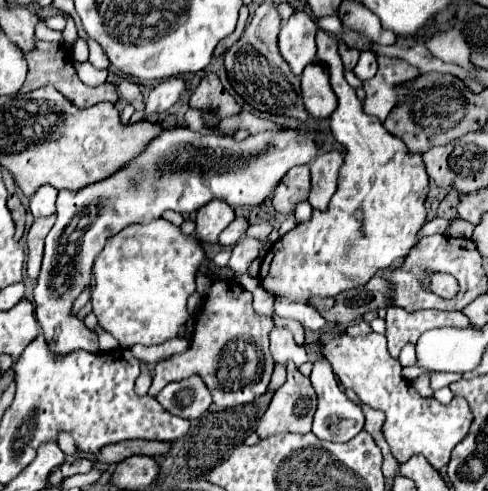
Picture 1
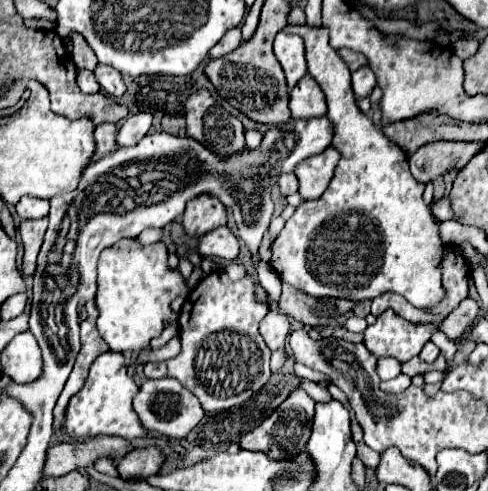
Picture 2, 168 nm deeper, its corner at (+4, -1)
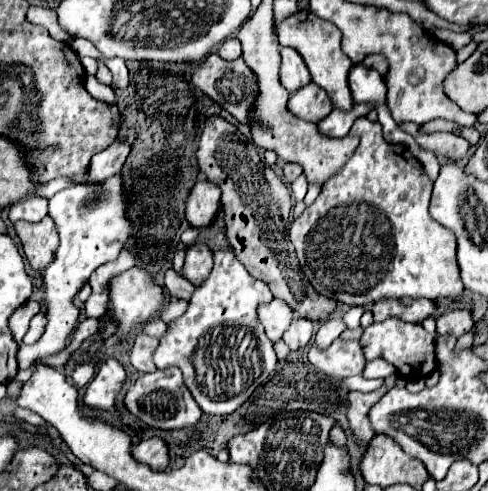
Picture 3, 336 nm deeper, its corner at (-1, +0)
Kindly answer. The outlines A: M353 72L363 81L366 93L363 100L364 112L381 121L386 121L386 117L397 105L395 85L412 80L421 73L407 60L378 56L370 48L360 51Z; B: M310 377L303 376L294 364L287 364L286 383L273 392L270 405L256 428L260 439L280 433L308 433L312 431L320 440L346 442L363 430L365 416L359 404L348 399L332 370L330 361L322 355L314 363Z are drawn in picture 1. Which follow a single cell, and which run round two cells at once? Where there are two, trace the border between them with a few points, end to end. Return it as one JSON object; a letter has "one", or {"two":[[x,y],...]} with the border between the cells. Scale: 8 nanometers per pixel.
{"A":{"two":[[378,56],[376,58],[378,67],[374,75],[363,81]]},"B":{"two":[[310,377],[311,385],[317,395],[317,404],[312,417],[311,430]]}}

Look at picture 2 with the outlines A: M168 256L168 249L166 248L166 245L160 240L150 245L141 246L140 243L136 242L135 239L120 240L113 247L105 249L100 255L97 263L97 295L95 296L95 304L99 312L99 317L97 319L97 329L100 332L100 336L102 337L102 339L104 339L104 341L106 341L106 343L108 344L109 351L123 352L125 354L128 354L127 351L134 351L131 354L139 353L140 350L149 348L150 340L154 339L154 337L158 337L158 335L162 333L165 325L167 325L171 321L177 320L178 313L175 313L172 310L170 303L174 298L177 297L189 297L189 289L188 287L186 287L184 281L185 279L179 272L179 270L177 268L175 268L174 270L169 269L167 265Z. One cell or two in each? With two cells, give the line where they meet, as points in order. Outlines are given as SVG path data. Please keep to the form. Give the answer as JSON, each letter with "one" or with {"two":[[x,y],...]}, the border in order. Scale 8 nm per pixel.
{"A":"one"}

